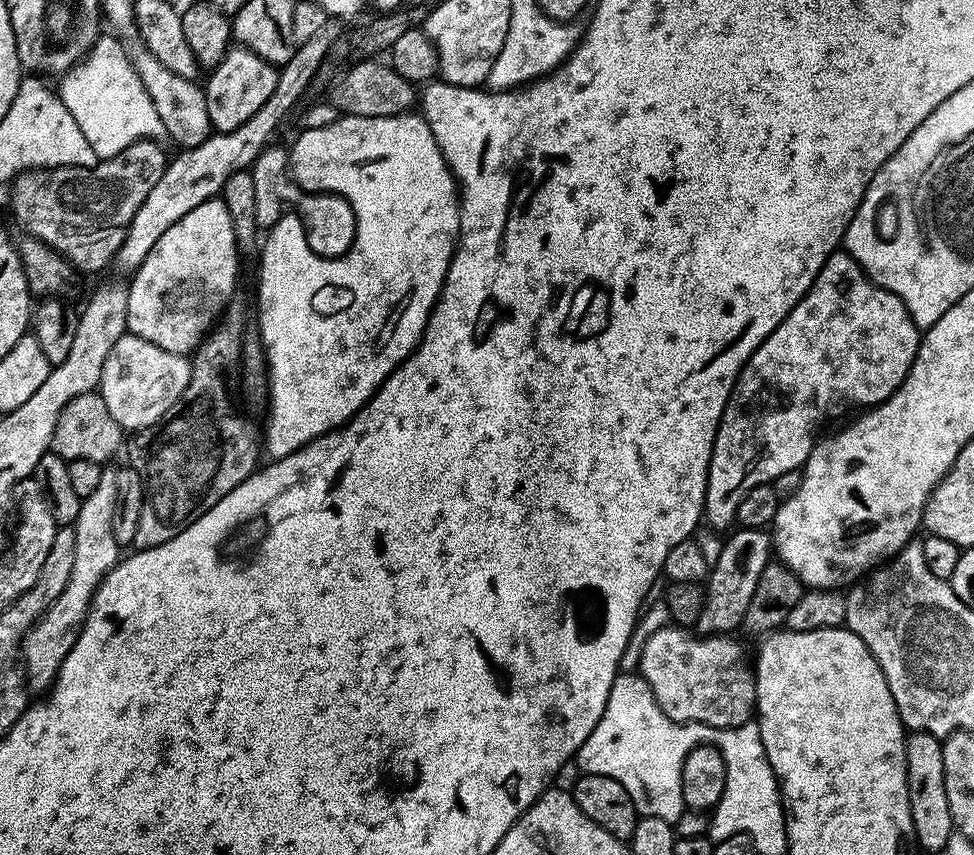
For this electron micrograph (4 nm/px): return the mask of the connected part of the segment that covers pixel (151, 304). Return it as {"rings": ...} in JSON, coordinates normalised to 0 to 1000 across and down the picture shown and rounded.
{"rings":[[[229,233],[213,234],[207,236],[207,241],[199,241],[195,250],[183,255],[183,260],[179,260],[179,264],[166,274],[158,292],[134,324],[131,332],[131,388],[142,395],[150,395],[150,400],[158,400],[158,405],[166,405],[166,409],[186,414],[200,412],[239,350],[242,298],[244,291],[238,253],[232,246]]]}

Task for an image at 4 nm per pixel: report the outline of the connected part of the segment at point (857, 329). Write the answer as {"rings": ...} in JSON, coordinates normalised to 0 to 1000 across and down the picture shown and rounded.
{"rings":[[[866,292],[855,295],[854,299],[847,306],[846,313],[838,323],[838,329],[834,331],[834,338],[822,349],[811,363],[811,367],[804,374],[795,387],[790,391],[774,409],[774,414],[764,425],[764,432],[760,435],[760,441],[756,444],[756,450],[752,453],[752,460],[747,467],[747,473],[743,477],[743,483],[737,498],[737,508],[733,517],[733,526],[729,536],[727,546],[727,567],[725,568],[725,582],[723,584],[723,604],[726,612],[735,620],[741,618],[751,619],[756,613],[756,598],[766,582],[769,573],[774,573],[774,568],[779,566],[792,566],[799,559],[799,554],[807,554],[807,550],[816,547],[824,549],[825,542],[830,538],[830,532],[834,529],[838,499],[846,491],[849,482],[854,482],[857,477],[862,477],[866,473],[887,473],[883,475],[898,475],[903,473],[910,465],[914,465],[926,451],[934,428],[945,408],[946,385],[940,382],[936,370],[930,363],[930,358],[914,339],[910,339],[903,332],[898,332],[896,327],[891,326],[890,318],[883,312],[883,308],[871,298]]]}

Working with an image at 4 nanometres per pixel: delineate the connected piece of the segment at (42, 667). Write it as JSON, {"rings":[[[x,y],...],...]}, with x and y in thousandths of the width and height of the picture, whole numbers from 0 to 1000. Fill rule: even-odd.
{"rings":[[[107,547],[105,559],[101,559],[101,573],[82,586],[80,606],[76,614],[76,668],[72,670],[72,681],[60,699],[45,716],[45,720],[25,743],[23,754],[23,780],[30,811],[45,812],[52,806],[60,784],[72,765],[76,751],[82,744],[86,724],[90,720],[90,710],[94,706],[101,685],[107,674],[124,654],[125,637],[117,629],[117,586],[121,584],[119,572],[119,547]]]}

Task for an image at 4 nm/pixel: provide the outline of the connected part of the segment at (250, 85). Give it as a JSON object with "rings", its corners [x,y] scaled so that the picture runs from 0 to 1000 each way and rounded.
{"rings":[[[235,55],[228,73],[224,73],[222,78],[213,85],[214,98],[208,99],[217,149],[222,154],[235,154],[244,152],[244,147],[248,147],[253,138],[261,138],[261,133],[269,129],[277,110],[281,110],[284,88],[284,76],[265,68],[265,63],[255,56]]]}

